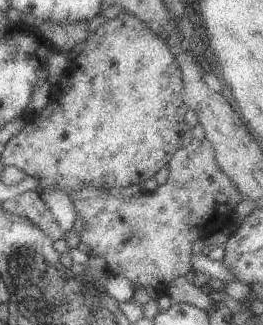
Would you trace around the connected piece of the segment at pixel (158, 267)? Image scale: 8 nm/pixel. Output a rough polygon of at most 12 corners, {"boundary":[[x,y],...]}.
{"boundary":[[207,139],[130,197],[68,194],[107,273],[167,294],[243,198]]}

